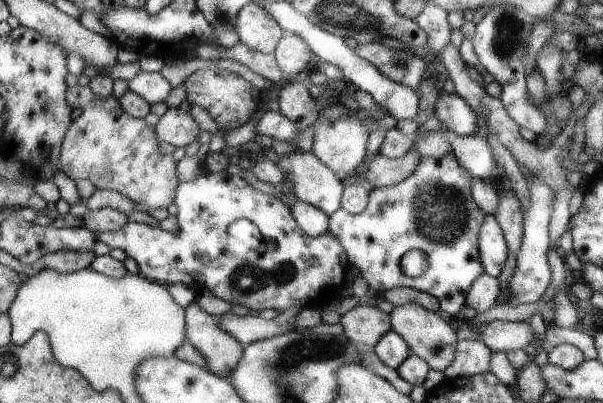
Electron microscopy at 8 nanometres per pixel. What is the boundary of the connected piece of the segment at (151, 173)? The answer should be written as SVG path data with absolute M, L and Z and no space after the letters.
M74 85L66 90L66 98L73 108L82 108L83 112L69 128L62 142L61 160L58 162L62 171L75 182L90 180L97 189L109 189L119 192L132 200L143 210L167 208L174 202L179 182L175 176L175 160L169 148L159 142L154 127L149 126L144 119L136 119L123 110L118 98L113 94L107 98L99 98L89 85Z

